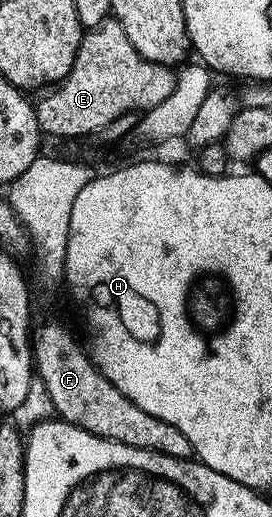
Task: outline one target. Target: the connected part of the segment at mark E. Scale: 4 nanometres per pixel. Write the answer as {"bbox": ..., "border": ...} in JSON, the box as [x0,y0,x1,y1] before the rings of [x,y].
{"bbox":[35,18,177,136],"border":[[[107,18],[103,22],[99,22],[99,26],[88,29],[81,37],[81,45],[75,54],[75,62],[71,66],[71,70],[65,75],[64,80],[60,84],[50,87],[44,93],[45,97],[40,101],[36,101],[35,107],[37,110],[37,120],[41,123],[42,133],[53,136],[87,136],[91,133],[97,134],[101,128],[108,125],[109,122],[119,118],[120,115],[127,114],[128,111],[144,110],[146,108],[154,108],[163,102],[163,98],[167,98],[167,94],[171,94],[171,90],[177,81],[174,69],[167,64],[156,64],[147,58],[143,58],[143,54],[139,54],[139,50],[135,50],[135,46],[131,46],[131,38],[127,38],[127,34],[123,34],[123,26],[119,26],[119,22],[112,18]]]}

